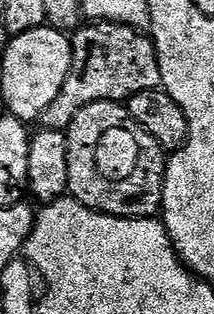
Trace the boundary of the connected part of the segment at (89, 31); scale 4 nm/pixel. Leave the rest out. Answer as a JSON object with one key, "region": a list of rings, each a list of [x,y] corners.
{"region":[[[90,22],[85,26],[73,33],[70,42],[72,66],[68,70],[68,78],[64,78],[64,86],[60,86],[60,94],[56,94],[56,99],[40,117],[42,128],[66,132],[72,118],[76,118],[76,114],[80,114],[80,110],[92,102],[105,99],[126,102],[144,90],[161,85],[158,55],[153,40],[145,31],[126,24],[105,22]]]}

